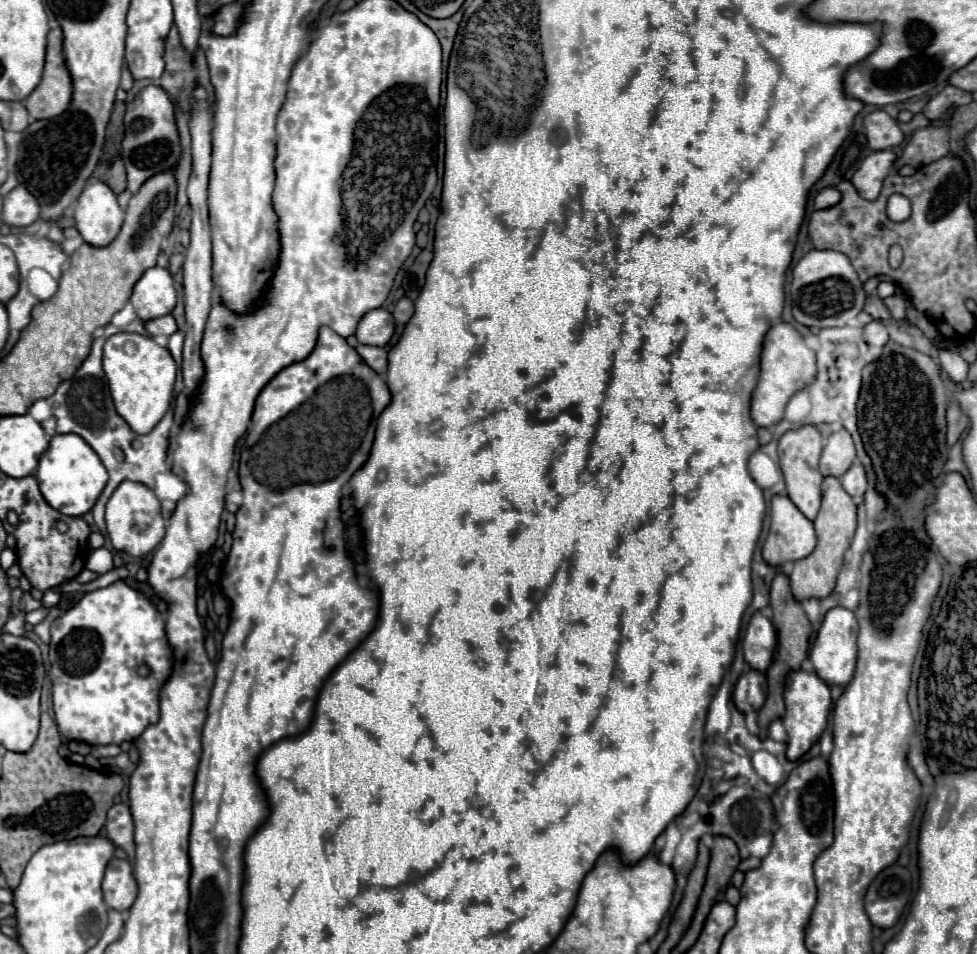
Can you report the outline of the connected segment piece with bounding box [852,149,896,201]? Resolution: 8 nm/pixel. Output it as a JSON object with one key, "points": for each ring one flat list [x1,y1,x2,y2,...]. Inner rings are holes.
{"points":[[888,149,874,151,868,157,864,157,862,165,858,167,858,171,852,177,852,183,854,183,856,191,860,193,860,197,874,201,880,195,882,181,890,173,894,159,896,159,894,151,888,151]]}

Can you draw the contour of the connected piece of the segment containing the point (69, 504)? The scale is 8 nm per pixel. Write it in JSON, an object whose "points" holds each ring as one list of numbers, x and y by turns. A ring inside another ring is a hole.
{"points":[[66,433,66,435,54,435,50,439,48,449,40,457,36,479,40,483,40,491,50,507,60,511,62,515,82,517,84,513,88,513,94,507,96,499,100,497,100,493,108,481,108,473,106,473,106,467,102,465,102,461,98,459,98,455,94,453,94,449,80,435]]}

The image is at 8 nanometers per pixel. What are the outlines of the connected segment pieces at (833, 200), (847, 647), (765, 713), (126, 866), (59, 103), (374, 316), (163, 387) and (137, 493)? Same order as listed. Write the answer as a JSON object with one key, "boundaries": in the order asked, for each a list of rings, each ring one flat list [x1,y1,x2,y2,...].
{"boundaries":[[[828,187,828,189,822,189,816,199,814,199,814,205,816,209,826,209,826,207,832,207,840,201,840,193,834,189,834,187]],[[832,607,826,613,818,629,816,641,810,649,814,671,822,681,826,681,828,685,848,685,850,683,854,675,854,667,856,667,856,637,858,637,858,623,856,623,854,611,846,607]],[[778,573,772,581,772,589,770,589,770,605,772,605,772,611,774,611,774,627,776,631,780,633,778,635,778,649,782,649,784,653,788,655,774,655,774,663,770,665,770,671,766,671,766,677,768,677,768,697,766,697,766,703,762,705,762,711,758,711,758,727,760,727,760,733,758,737,760,739,766,739,768,737,768,725,772,719,778,719,784,715,784,703,782,703,782,691,784,691,784,677,788,671,792,669,798,669,800,663,804,661,804,657,808,655,808,637,812,631,812,625,802,609,802,603,794,599,792,591,790,591,790,581,784,573]],[[110,859,102,881,102,893,110,909,126,913,132,907,138,895,138,887,132,877,132,865,128,859]],[[50,29,46,63,40,85,28,95,24,107,32,119,52,119,70,105,72,81,62,57,62,31]],[[374,309,368,311,356,329,356,339,362,345,374,345,374,347,384,347,392,335,394,335,394,317,386,309]],[[116,333,104,343,104,373,116,413,138,435,146,435,164,417,172,399,176,379,176,363,166,347,160,347,152,337,136,333]],[[122,481,106,505,106,527,112,547,132,557,148,555,164,537,164,519,160,515,160,501,142,483]]]}

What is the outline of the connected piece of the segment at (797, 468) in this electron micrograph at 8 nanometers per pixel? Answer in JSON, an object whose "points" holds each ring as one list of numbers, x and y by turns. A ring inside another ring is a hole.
{"points":[[802,425,798,429,790,429,778,441,778,455,780,455,782,473,784,473,784,479,786,479,786,493,792,499,792,503,808,519,816,517,816,513,820,509,820,499,822,499,820,483,822,483,824,477,818,471,820,453,822,453,822,435,814,425]]}

